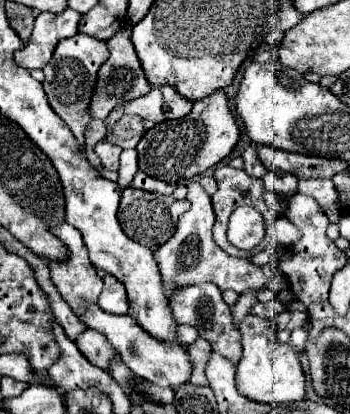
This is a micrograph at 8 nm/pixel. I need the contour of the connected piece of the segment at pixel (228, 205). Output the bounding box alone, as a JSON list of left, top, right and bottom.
[212,166,276,258]

